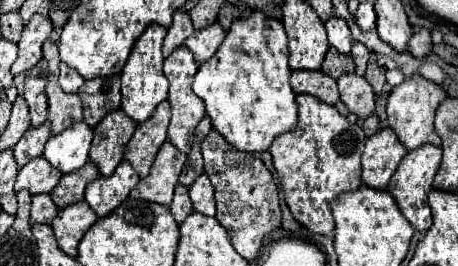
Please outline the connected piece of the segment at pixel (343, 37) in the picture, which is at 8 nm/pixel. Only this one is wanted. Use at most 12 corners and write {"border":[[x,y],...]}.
{"border":[[344,19],[326,21],[328,41],[340,53],[350,53],[352,35]]}

